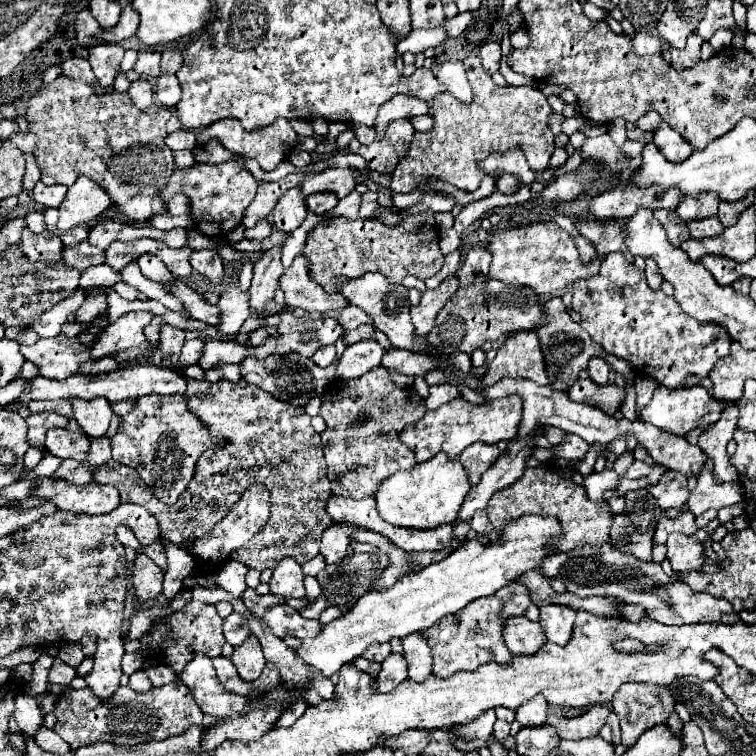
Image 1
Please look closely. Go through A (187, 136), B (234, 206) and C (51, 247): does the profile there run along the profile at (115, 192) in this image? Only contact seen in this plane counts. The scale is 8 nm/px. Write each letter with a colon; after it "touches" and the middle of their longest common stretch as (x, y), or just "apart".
A: touches (166, 144)
B: touches (164, 186)
C: apart

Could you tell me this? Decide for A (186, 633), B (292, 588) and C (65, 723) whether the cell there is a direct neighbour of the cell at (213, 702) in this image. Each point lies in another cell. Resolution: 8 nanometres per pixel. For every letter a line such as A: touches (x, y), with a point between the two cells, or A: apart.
A: touches (192, 658)
B: apart
C: touches (192, 696)

